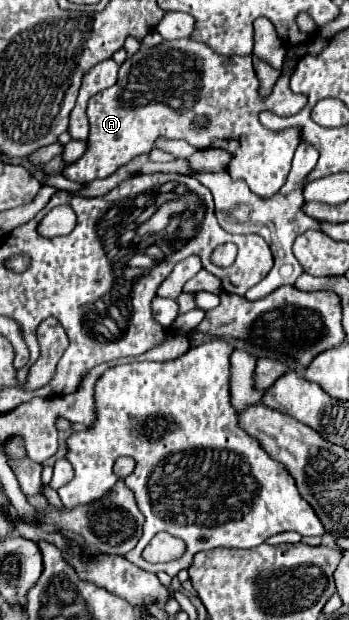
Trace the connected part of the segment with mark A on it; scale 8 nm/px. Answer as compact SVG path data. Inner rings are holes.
M189 38L183 40L173 40L173 42L161 42L153 48L141 48L133 56L129 56L121 66L119 66L119 78L117 82L95 94L89 100L87 106L87 118L91 124L89 132L89 148L83 154L81 160L75 164L69 164L63 168L63 176L73 180L73 182L93 182L97 178L107 178L113 172L117 172L121 166L129 164L133 158L141 154L149 154L155 148L155 142L159 138L167 140L187 140L195 148L225 148L233 154L233 160L229 162L229 174L233 178L245 178L247 186L251 188L253 194L261 198L271 198L281 190L281 186L287 180L291 160L295 154L295 148L299 144L299 132L293 130L283 130L283 132L269 132L265 130L257 114L265 110L273 110L277 114L295 114L305 106L305 96L293 94L289 90L289 74L283 72L281 78L277 80L271 96L267 100L261 100L257 96L259 80L253 70L251 54L247 56L217 56L211 52L211 48L205 48L205 44L197 44ZM205 116L205 128L195 126L195 118Z

